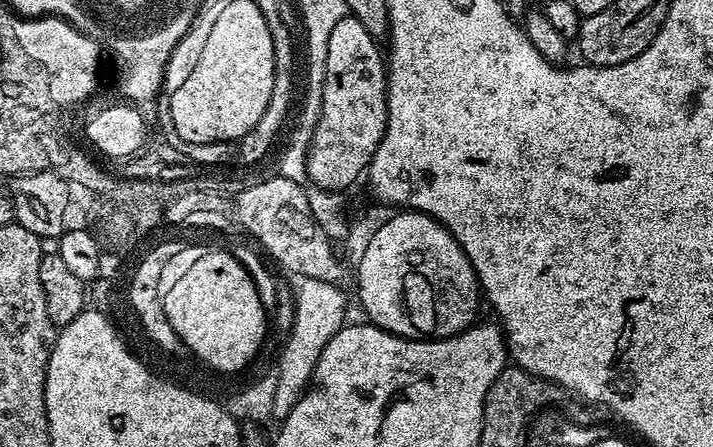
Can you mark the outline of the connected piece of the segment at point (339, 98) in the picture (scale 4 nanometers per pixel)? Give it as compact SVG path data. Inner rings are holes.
M349 14L338 22L338 26L330 33L327 47L325 80L322 86L321 112L316 126L312 129L312 140L308 144L307 179L317 189L332 193L343 193L356 179L363 177L368 170L368 164L374 158L378 146L384 137L388 121L388 78L386 75L386 60L380 56L377 37L371 36L358 22L358 18Z

